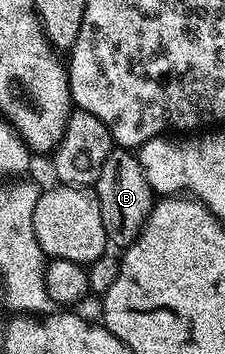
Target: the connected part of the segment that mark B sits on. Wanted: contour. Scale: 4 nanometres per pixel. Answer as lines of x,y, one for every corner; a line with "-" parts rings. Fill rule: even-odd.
112,148
110,155
106,155
106,163
102,163
102,175
98,175
94,192
102,211
102,227
106,227
109,246
134,244
154,204
154,194
140,166
139,156
126,149

